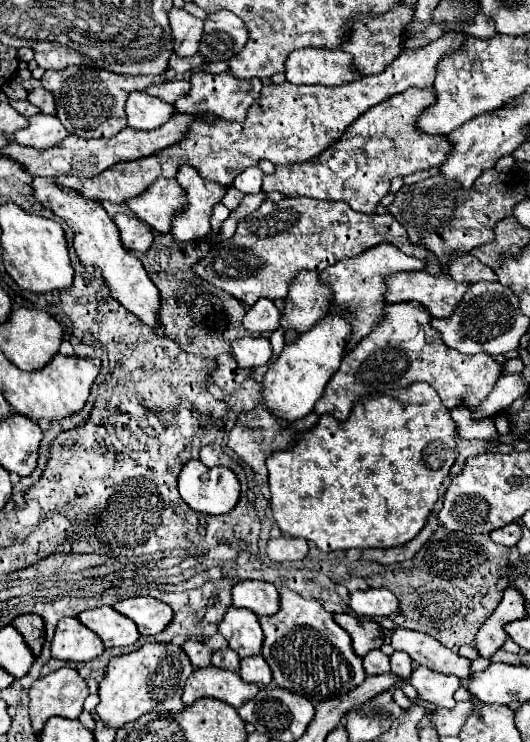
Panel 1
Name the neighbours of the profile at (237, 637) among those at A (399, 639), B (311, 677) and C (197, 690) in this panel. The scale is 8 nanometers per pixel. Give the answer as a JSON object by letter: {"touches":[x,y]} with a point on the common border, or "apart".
{"A":"apart","B":{"touches":[263,634]},"C":"apart"}

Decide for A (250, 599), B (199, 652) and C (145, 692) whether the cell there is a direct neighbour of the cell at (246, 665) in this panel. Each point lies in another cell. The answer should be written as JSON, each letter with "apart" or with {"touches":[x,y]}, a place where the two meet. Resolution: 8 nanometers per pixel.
{"A":"apart","B":"apart","C":"apart"}

